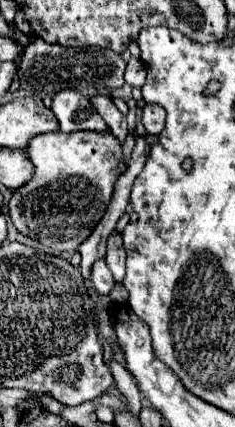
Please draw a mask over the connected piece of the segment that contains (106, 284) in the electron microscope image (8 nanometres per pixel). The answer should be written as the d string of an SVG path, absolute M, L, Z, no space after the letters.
M98 260L92 266L92 284L100 294L110 294L110 290L116 286L116 282L112 278L112 272L108 270L104 260Z

